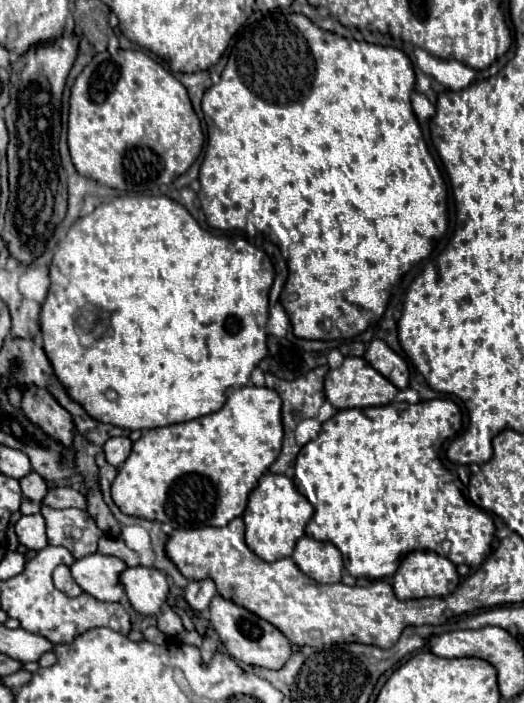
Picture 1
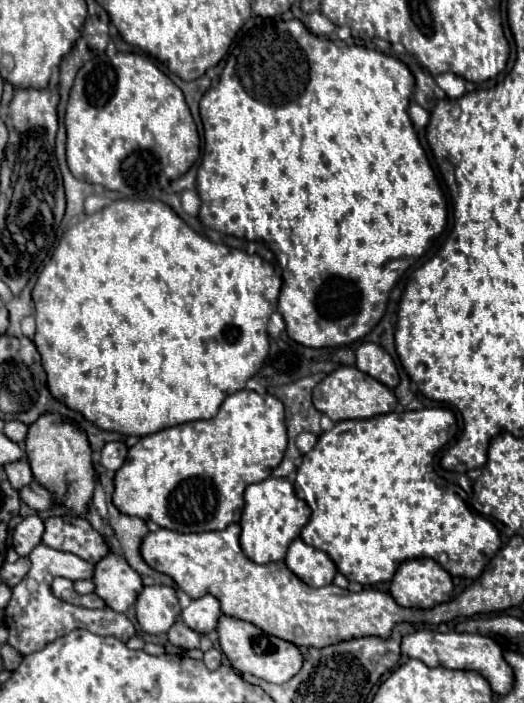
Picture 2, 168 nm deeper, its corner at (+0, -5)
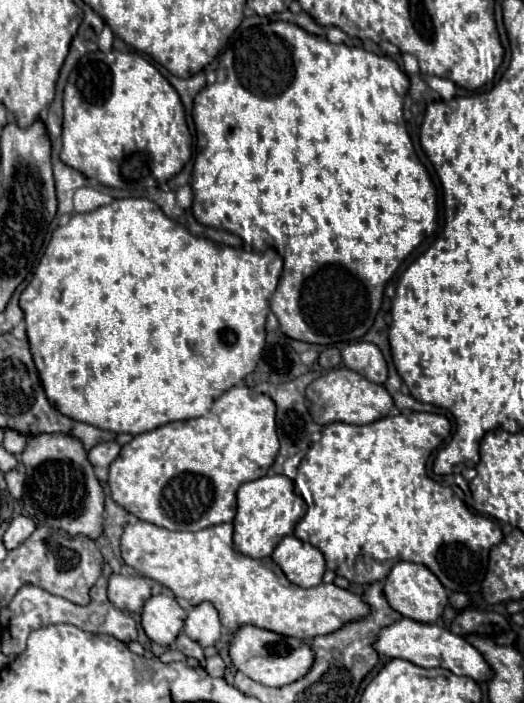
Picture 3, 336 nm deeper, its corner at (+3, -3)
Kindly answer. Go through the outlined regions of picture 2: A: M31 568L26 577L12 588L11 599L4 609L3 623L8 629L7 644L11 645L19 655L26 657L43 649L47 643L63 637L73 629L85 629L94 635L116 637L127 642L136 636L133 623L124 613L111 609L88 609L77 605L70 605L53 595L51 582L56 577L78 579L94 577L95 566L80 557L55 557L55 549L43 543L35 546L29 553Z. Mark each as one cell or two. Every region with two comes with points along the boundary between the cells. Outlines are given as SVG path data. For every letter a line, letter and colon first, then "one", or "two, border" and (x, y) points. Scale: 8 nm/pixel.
A: one

